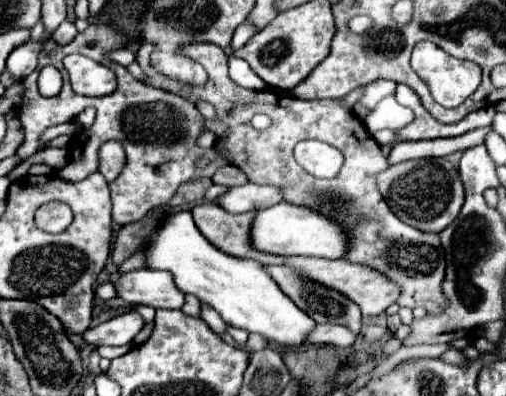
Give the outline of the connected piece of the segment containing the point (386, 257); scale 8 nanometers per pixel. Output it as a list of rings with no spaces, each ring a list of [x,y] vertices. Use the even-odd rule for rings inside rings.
[[[148,42],[148,44],[142,44],[140,50],[138,50],[138,64],[144,68],[144,72],[150,78],[146,82],[156,86],[156,88],[162,88],[162,90],[176,92],[176,94],[188,98],[190,102],[194,102],[196,98],[202,98],[202,100],[214,104],[214,108],[218,112],[218,122],[208,122],[206,120],[206,126],[208,126],[210,132],[216,132],[216,136],[218,136],[218,144],[216,146],[224,150],[224,156],[230,160],[230,164],[238,166],[248,176],[250,182],[280,186],[284,190],[284,200],[286,202],[304,204],[308,208],[314,208],[314,210],[322,212],[328,218],[334,218],[338,224],[342,224],[342,228],[350,234],[350,240],[352,240],[350,252],[346,254],[346,258],[352,260],[352,262],[374,266],[376,270],[380,270],[386,276],[390,276],[392,280],[396,280],[398,286],[402,288],[402,294],[398,298],[400,306],[408,306],[408,308],[422,306],[422,308],[426,308],[428,314],[440,314],[448,306],[448,300],[446,300],[444,292],[442,292],[444,250],[442,250],[440,238],[438,238],[438,234],[420,232],[418,228],[412,228],[412,226],[404,224],[388,208],[388,204],[384,202],[384,198],[380,196],[380,192],[376,188],[376,174],[388,168],[388,160],[382,154],[378,142],[368,134],[368,130],[364,128],[364,124],[360,122],[360,118],[354,114],[352,108],[344,108],[340,104],[340,100],[310,100],[308,102],[308,100],[298,100],[298,98],[294,98],[290,94],[278,94],[278,92],[272,92],[272,90],[254,92],[254,90],[242,88],[236,82],[232,82],[232,78],[228,76],[228,60],[226,60],[222,48],[216,46],[216,44],[208,44],[208,42],[196,42],[196,44],[186,44],[184,46],[184,54],[188,54],[192,60],[200,62],[204,66],[204,70],[208,72],[206,84],[196,86],[196,88],[188,88],[188,86],[164,76],[164,74],[160,74],[160,72],[152,68],[150,54],[152,54],[154,48],[156,46],[152,42]],[[256,112],[264,112],[264,114],[268,114],[272,118],[272,124],[264,132],[258,132],[258,130],[254,130],[250,126],[250,116],[254,116]],[[308,138],[316,138],[316,140],[328,142],[328,144],[336,146],[344,154],[344,166],[342,166],[342,170],[338,172],[336,178],[332,178],[332,180],[314,178],[314,176],[310,176],[308,172],[304,172],[296,164],[296,160],[292,156],[292,150],[294,150],[296,142],[308,140]]]

